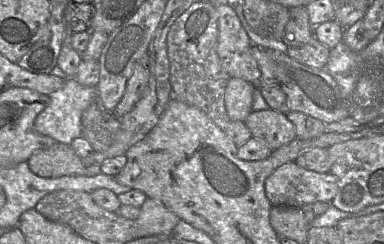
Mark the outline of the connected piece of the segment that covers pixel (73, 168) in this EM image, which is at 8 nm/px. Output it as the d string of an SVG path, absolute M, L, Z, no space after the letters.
M56 144L35 151L27 160L30 170L41 177L86 176L87 166L71 144Z

